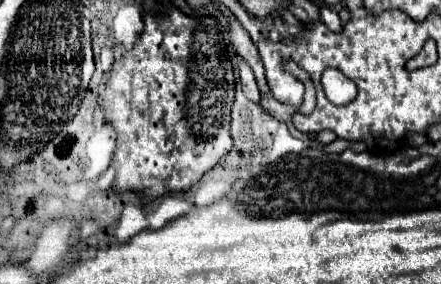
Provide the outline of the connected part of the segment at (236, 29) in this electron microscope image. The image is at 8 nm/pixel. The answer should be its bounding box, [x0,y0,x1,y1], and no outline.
[229,16,269,94]

